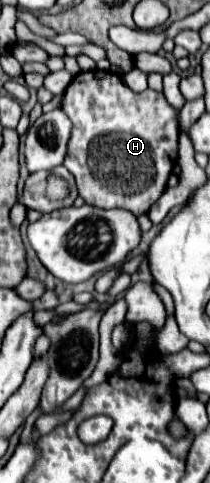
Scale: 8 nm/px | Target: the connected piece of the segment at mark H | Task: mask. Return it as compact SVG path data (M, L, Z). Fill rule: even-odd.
M93 69L93 71L81 71L73 77L71 85L63 93L61 109L73 123L69 149L63 165L73 173L77 181L77 191L85 199L85 203L101 209L113 209L113 207L127 209L137 217L147 213L149 207L165 191L169 173L173 171L177 159L179 127L175 111L165 101L165 95L153 89L135 93L123 83L121 75L113 71Z

